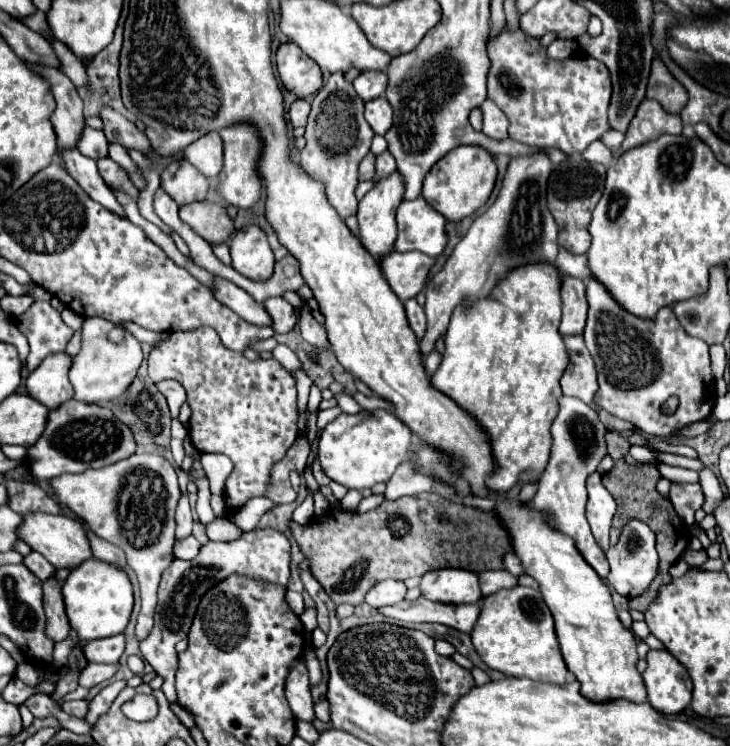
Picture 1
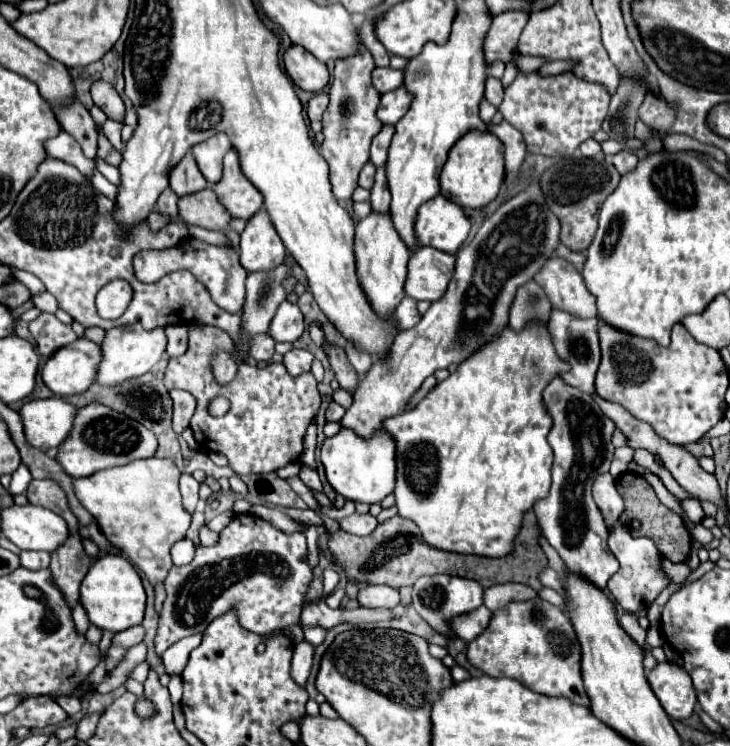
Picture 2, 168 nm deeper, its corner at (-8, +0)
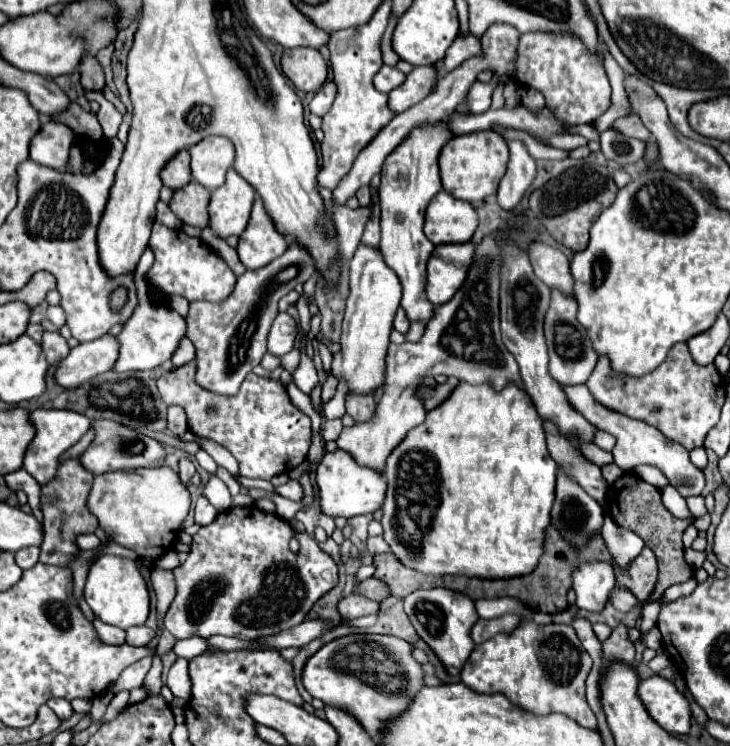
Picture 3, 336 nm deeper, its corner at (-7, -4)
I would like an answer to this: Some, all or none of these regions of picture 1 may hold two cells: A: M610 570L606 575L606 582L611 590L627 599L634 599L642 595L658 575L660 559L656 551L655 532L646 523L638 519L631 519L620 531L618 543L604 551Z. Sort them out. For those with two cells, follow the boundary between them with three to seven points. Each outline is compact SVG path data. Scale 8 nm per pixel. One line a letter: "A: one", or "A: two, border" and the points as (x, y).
A: one

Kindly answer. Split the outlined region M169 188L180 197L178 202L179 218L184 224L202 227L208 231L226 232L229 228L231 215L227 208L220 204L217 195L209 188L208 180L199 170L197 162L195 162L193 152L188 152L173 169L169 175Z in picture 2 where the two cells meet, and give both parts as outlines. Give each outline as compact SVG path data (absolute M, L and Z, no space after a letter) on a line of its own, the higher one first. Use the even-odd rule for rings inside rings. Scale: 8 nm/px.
M188 152L170 171L169 188L180 198L197 194L208 187L208 180L199 170L193 152Z
M209 187L197 194L181 197L178 210L184 224L189 223L208 231L226 232L232 219L227 208L220 204L217 195Z

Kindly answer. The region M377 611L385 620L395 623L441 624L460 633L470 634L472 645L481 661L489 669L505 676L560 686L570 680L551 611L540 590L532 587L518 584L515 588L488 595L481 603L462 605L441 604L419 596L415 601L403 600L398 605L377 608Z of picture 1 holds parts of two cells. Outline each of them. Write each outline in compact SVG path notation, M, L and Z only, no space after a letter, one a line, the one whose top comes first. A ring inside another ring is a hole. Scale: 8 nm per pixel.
M518 584L515 588L488 595L481 604L481 614L470 637L475 652L489 669L505 676L551 685L563 686L570 680L555 632L554 619L540 590Z
M418 597L415 601L403 600L398 605L383 606L377 611L385 620L395 623L432 623L441 624L460 633L473 632L481 614L481 603L452 605L428 601Z

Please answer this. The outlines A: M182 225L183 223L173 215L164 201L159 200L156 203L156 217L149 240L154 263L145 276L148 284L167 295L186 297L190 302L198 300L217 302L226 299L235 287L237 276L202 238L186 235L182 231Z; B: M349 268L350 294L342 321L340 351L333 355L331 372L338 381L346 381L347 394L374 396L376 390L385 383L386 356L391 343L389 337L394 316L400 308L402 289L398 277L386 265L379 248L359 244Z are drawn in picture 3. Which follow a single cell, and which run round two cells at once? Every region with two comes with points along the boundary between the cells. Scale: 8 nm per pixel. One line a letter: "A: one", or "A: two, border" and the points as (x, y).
A: two, border (155, 220), (169, 228), (181, 228)
B: one

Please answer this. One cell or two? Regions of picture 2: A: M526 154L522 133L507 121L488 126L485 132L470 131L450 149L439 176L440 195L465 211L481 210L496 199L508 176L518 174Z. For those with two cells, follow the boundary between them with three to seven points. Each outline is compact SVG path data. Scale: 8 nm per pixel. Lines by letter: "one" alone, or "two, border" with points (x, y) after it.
A: two, border (487, 131), (490, 131), (502, 144), (504, 170), (507, 176)

